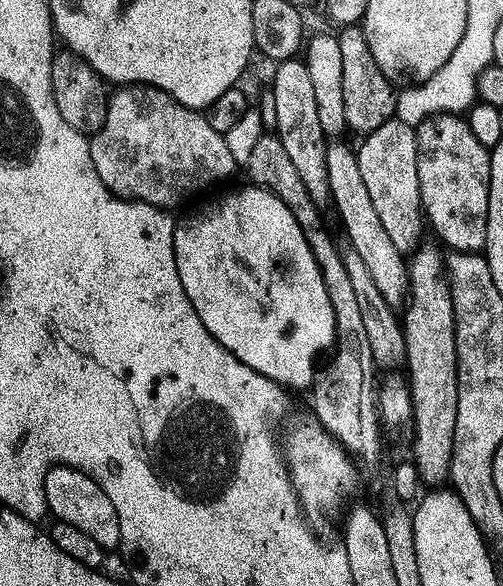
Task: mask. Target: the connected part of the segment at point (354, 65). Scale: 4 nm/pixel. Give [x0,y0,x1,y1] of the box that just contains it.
[338,25,396,136]

